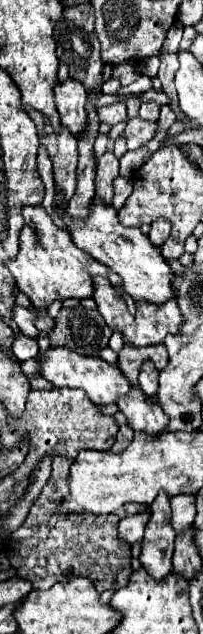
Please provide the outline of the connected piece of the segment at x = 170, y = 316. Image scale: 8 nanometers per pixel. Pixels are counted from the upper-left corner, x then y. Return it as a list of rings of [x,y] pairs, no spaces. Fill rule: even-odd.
[[[94,277],[94,301],[98,303],[98,311],[104,317],[104,321],[108,323],[108,327],[112,331],[122,333],[122,339],[126,345],[132,347],[146,347],[146,345],[158,345],[164,343],[166,335],[178,335],[180,325],[182,325],[182,313],[178,303],[172,299],[164,305],[148,305],[148,303],[138,303],[136,307],[136,315],[132,315],[128,311],[128,307],[124,305],[122,297],[118,295],[118,291],[114,291],[110,287],[110,281],[106,277]]]

